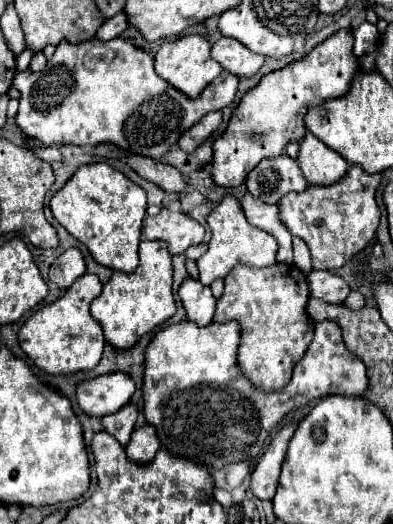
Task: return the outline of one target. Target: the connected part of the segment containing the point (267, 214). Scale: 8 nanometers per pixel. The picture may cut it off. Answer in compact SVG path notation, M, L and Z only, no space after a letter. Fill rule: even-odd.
M250 192L242 198L242 208L248 218L248 222L260 230L266 230L268 234L274 234L280 248L278 248L278 262L292 264L292 234L286 228L286 224L280 220L280 208L276 204L264 204L262 200L254 200Z

